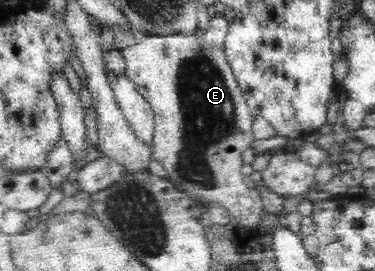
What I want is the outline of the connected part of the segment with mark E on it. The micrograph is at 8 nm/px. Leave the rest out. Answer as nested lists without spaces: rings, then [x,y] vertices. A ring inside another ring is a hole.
[[[197,33],[192,36],[188,36],[186,34],[170,34],[170,36],[148,35],[148,40],[146,40],[146,42],[123,48],[121,53],[125,60],[124,75],[136,85],[140,95],[150,103],[150,105],[152,105],[152,109],[154,109],[156,128],[154,128],[153,159],[162,163],[166,179],[174,183],[174,186],[178,187],[181,191],[186,191],[196,199],[200,200],[202,206],[213,202],[214,204],[219,204],[222,208],[225,208],[229,212],[229,217],[235,222],[235,225],[238,228],[256,230],[258,226],[262,226],[262,224],[267,220],[265,210],[263,209],[263,200],[260,200],[260,198],[250,198],[246,196],[250,189],[246,187],[246,184],[242,180],[243,175],[240,173],[240,168],[244,164],[242,163],[242,152],[252,146],[254,140],[256,140],[252,132],[254,116],[242,95],[242,90],[236,80],[236,75],[227,61],[224,51],[211,48],[211,46],[202,39],[201,33]]]

